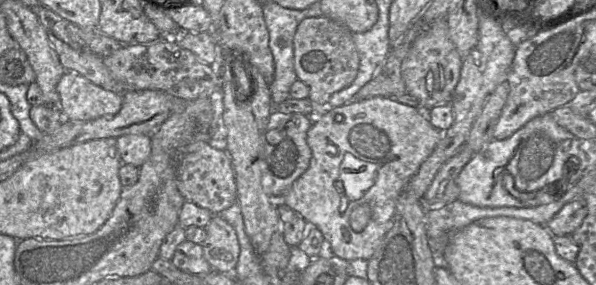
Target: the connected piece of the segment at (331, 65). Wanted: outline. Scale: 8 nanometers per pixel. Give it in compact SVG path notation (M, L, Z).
M327 17L303 19L294 35L294 70L297 79L309 87L308 99L324 106L330 97L352 84L359 69L359 54L352 32L344 25Z

